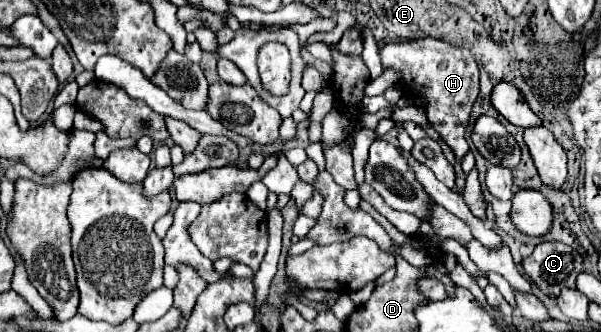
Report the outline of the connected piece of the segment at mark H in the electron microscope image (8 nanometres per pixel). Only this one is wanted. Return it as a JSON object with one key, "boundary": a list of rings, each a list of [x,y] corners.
{"boundary":[[[423,37],[407,43],[387,43],[379,47],[383,69],[393,69],[401,73],[397,87],[401,87],[403,97],[419,99],[423,95],[423,107],[433,129],[443,137],[443,141],[455,151],[455,157],[463,161],[469,151],[465,141],[465,125],[473,101],[479,93],[479,69],[473,55],[467,49],[453,47],[441,39]]]}

